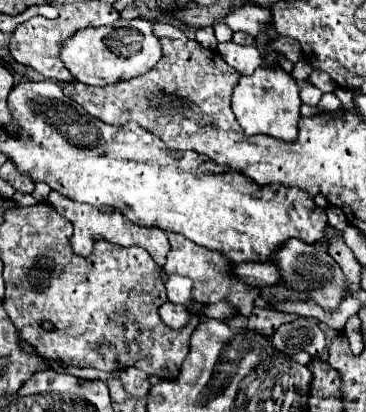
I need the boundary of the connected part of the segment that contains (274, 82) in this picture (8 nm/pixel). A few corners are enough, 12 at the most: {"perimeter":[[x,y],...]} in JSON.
{"perimeter":[[259,67],[233,89],[233,113],[249,137],[293,143],[299,83]]}

